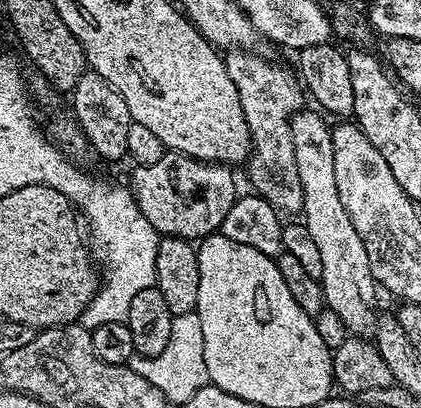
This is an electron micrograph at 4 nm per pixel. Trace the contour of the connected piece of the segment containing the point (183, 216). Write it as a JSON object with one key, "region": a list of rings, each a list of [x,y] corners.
{"region":[[[167,151],[153,165],[136,166],[129,190],[134,195],[145,221],[160,236],[202,241],[220,230],[225,213],[233,209],[237,198],[232,168],[222,163],[206,163],[179,151]]]}

